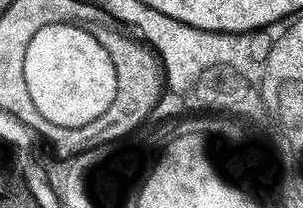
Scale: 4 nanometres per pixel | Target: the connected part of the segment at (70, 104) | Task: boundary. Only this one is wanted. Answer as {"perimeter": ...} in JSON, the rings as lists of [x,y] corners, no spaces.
{"perimeter":[[[58,22],[41,28],[41,32],[37,32],[33,40],[29,40],[29,48],[25,48],[22,81],[27,89],[26,97],[30,105],[35,105],[34,113],[40,113],[45,119],[64,125],[65,128],[81,128],[83,124],[96,120],[112,103],[117,90],[117,73],[105,48],[97,42],[90,29],[69,22]]]}

